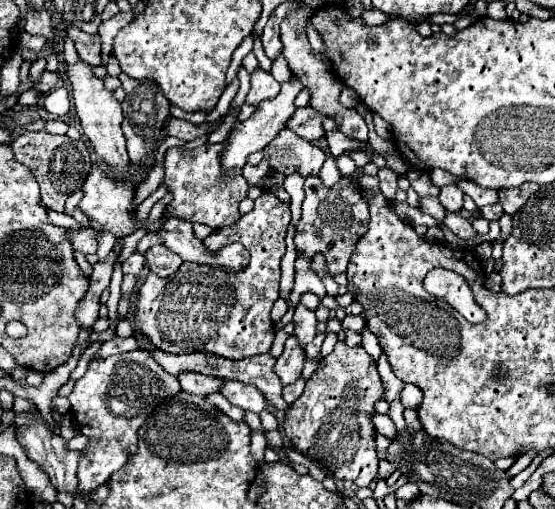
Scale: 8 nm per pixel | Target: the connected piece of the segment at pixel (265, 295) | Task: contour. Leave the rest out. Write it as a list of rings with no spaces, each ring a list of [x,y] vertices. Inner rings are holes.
[[[264,191],[260,199],[256,199],[254,209],[248,215],[242,215],[240,221],[232,227],[224,227],[214,231],[204,239],[206,249],[218,251],[224,245],[230,243],[242,243],[250,253],[250,265],[240,273],[224,273],[220,269],[208,267],[208,265],[194,265],[194,263],[182,263],[180,269],[170,275],[168,279],[160,279],[158,275],[150,273],[142,287],[138,289],[136,309],[134,309],[134,321],[136,329],[150,339],[154,347],[158,347],[164,353],[214,353],[226,359],[246,359],[254,355],[268,353],[274,341],[274,329],[270,319],[270,309],[274,301],[280,297],[278,285],[280,285],[280,259],[286,251],[286,229],[290,223],[290,207],[282,201],[278,201],[270,191]]]

